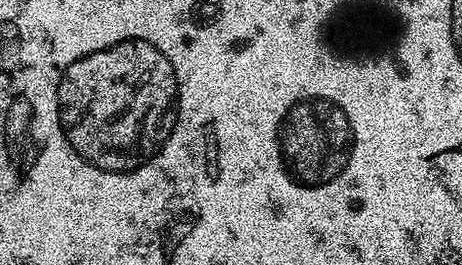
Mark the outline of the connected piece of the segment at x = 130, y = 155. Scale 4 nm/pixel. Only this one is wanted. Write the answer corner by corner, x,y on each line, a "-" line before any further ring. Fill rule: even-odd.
128,37
122,43
92,49
92,53
80,53
56,77
56,125
60,125
60,137
64,137
64,145
72,149
72,157
80,165
88,165
96,173
108,173
108,177
132,177
132,173
148,169
168,149
168,141
176,137
176,125
180,125
180,73
176,73
172,57
148,37

